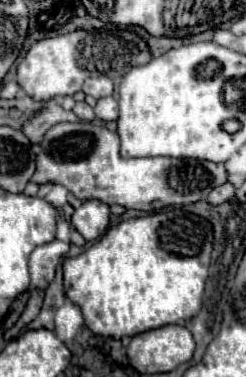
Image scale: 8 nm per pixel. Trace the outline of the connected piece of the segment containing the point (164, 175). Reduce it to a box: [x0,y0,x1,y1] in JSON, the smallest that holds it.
[30,122,228,212]

